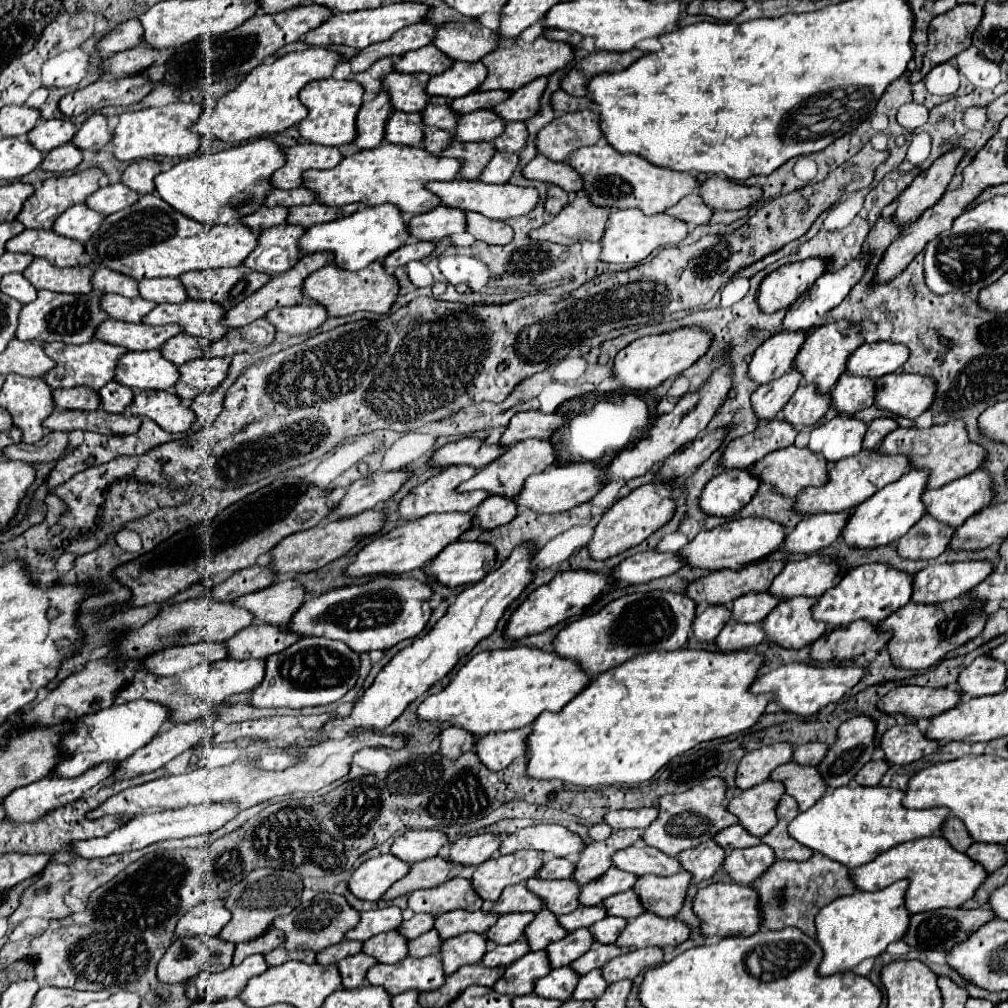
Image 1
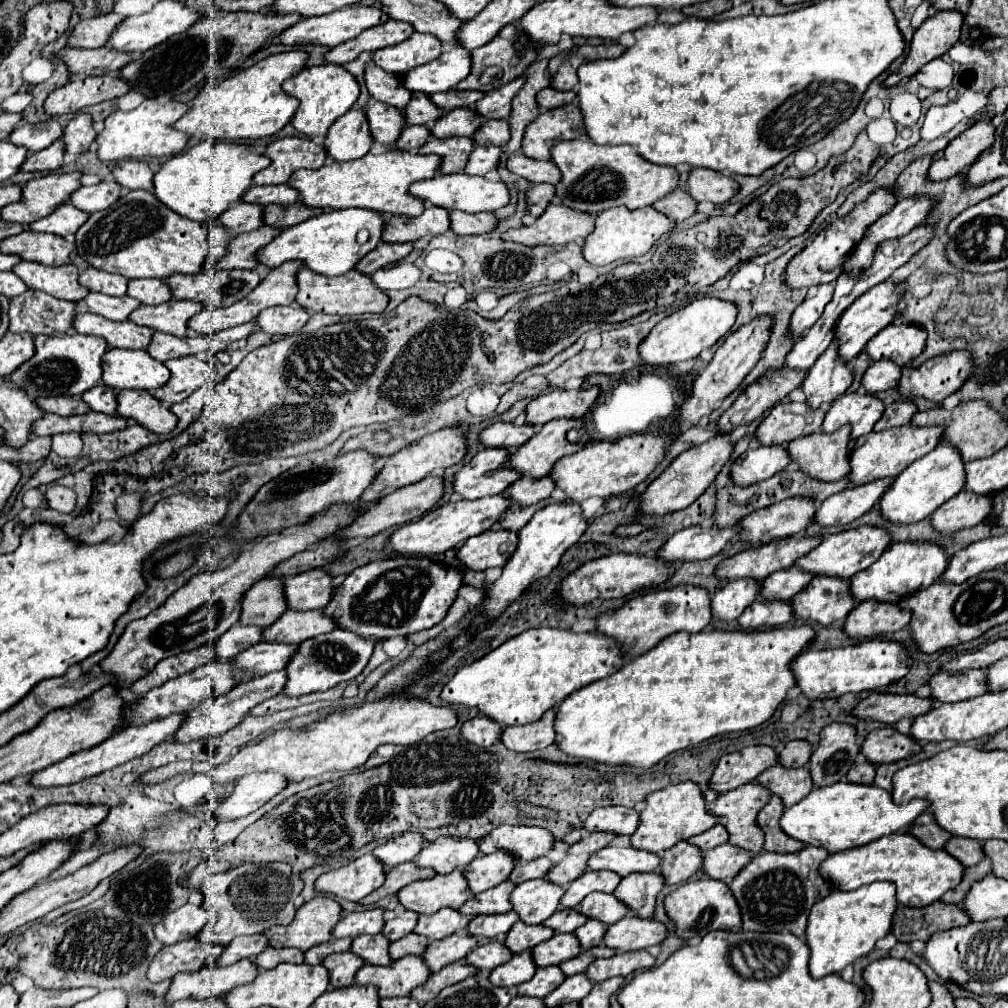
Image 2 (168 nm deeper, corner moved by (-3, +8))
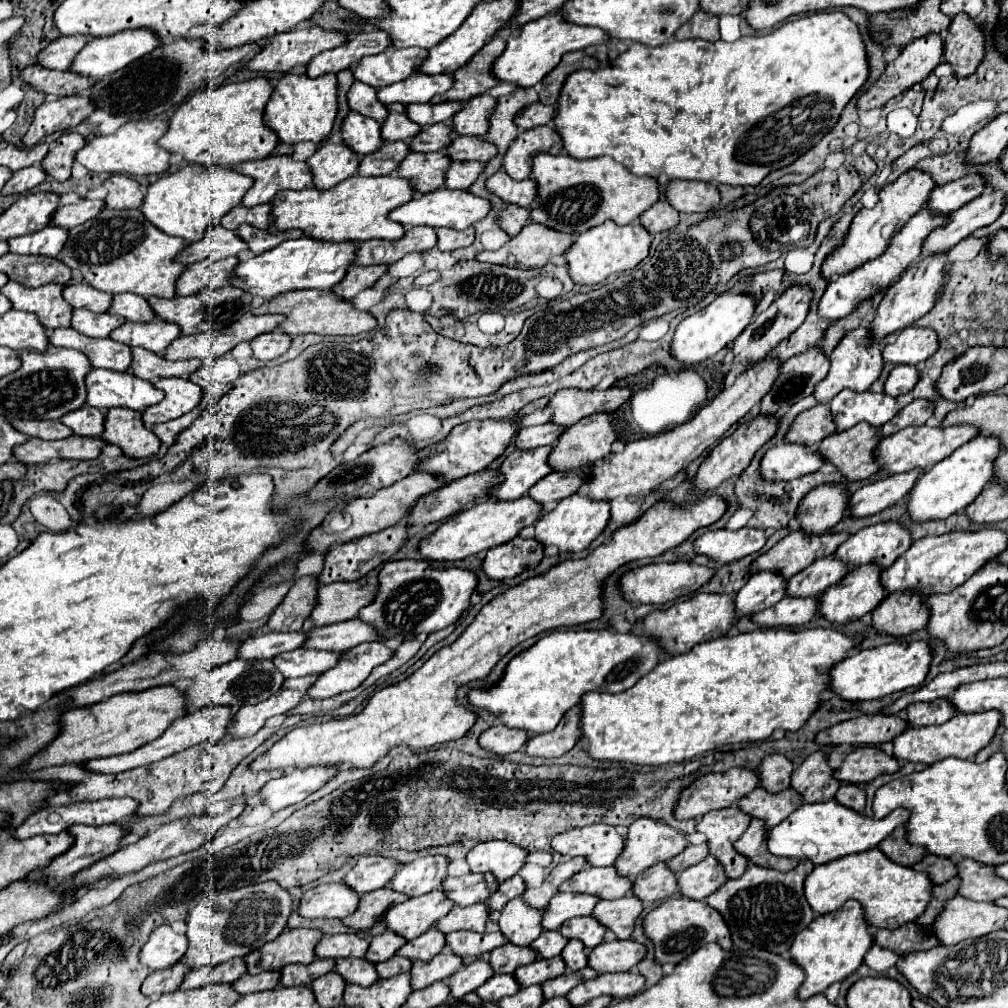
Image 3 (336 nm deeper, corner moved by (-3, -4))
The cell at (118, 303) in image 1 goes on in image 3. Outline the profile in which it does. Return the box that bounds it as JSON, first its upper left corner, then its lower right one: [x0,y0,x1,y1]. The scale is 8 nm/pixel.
[70,310,126,338]

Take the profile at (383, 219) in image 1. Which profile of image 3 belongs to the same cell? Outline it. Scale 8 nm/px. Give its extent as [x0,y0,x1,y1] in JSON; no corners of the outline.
[228,236,356,300]

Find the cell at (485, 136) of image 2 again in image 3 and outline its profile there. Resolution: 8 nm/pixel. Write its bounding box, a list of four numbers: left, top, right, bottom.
[446,136,496,164]

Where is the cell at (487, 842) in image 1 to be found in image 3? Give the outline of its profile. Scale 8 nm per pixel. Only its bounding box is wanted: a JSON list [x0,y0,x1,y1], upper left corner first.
[390,856,448,898]

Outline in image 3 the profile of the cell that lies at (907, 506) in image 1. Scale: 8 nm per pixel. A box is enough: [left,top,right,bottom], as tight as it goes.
[908,434,1002,520]

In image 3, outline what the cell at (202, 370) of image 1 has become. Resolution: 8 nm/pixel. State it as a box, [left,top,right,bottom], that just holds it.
[142,378,202,428]

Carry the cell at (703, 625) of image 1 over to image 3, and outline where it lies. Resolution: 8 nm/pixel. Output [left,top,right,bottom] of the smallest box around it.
[736,570,788,616]

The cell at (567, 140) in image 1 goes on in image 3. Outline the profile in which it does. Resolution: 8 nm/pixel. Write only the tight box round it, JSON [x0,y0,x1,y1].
[502,126,562,180]

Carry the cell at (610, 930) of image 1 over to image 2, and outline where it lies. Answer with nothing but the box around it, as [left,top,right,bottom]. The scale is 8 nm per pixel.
[576,918,606,950]

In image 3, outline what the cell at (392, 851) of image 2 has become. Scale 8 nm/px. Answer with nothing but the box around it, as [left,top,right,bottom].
[344,856,398,894]

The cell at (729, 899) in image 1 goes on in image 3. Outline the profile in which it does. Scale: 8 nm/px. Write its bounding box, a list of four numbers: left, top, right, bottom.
[642,898,732,964]

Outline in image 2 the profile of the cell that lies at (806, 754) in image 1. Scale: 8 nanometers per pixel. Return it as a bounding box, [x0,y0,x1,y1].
[778,740,812,768]

